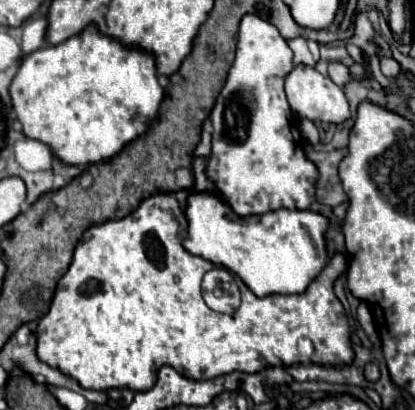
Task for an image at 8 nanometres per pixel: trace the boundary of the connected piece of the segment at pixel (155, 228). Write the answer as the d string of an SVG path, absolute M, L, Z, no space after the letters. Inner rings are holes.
M158 193L152 195L148 199L144 199L140 203L138 209L134 209L130 215L126 215L124 219L118 221L106 221L102 225L92 225L86 233L80 245L76 245L72 263L68 267L68 271L64 273L62 281L58 281L56 285L56 293L50 305L50 311L40 319L38 323L38 345L36 345L36 353L38 357L48 363L50 367L60 369L64 375L74 377L84 389L132 389L132 391L148 391L148 387L152 387L152 383L156 383L156 371L164 365L180 371L180 375L188 377L188 379L214 379L216 375L226 375L232 371L242 371L242 373L258 373L260 369L264 369L266 365L274 365L274 367L288 367L294 363L322 363L322 365L342 365L342 363L350 363L354 357L354 351L350 347L350 329L348 329L348 321L344 317L344 307L338 301L338 297L334 295L334 289L330 283L320 283L314 281L304 293L300 295L266 295L266 297L256 297L240 279L236 279L240 293L242 293L242 305L236 309L234 315L222 315L212 311L210 307L206 307L206 303L202 301L202 291L200 291L200 283L202 283L202 275L210 269L214 269L214 265L202 257L190 255L184 247L182 241L186 237L186 219L182 213L182 207L178 205L178 201L168 195L168 193ZM306 337L312 341L314 345L314 353L312 357L302 357L298 353L298 341Z

